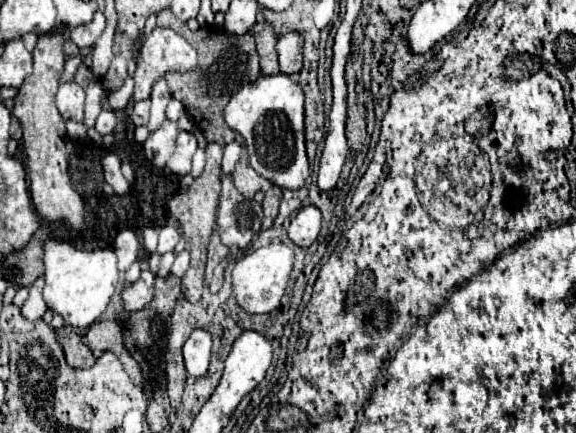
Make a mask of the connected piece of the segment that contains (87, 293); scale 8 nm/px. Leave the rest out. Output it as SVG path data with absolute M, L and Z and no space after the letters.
M47 240L43 260L45 260L45 282L47 282L43 298L47 308L53 314L59 314L65 320L65 324L71 328L91 326L107 308L119 280L119 268L113 250L87 252L63 240Z

